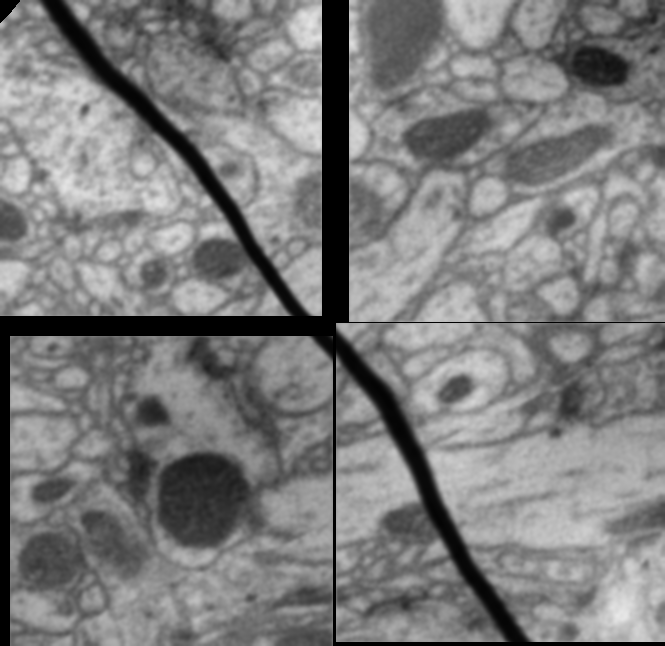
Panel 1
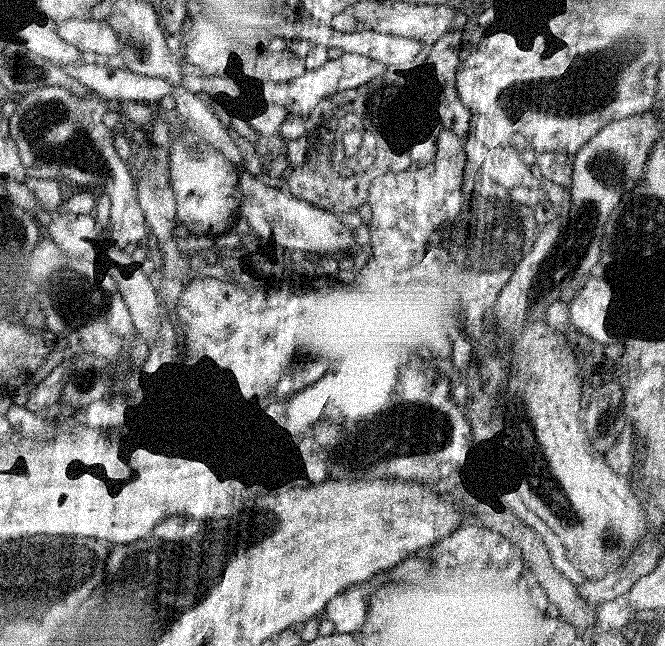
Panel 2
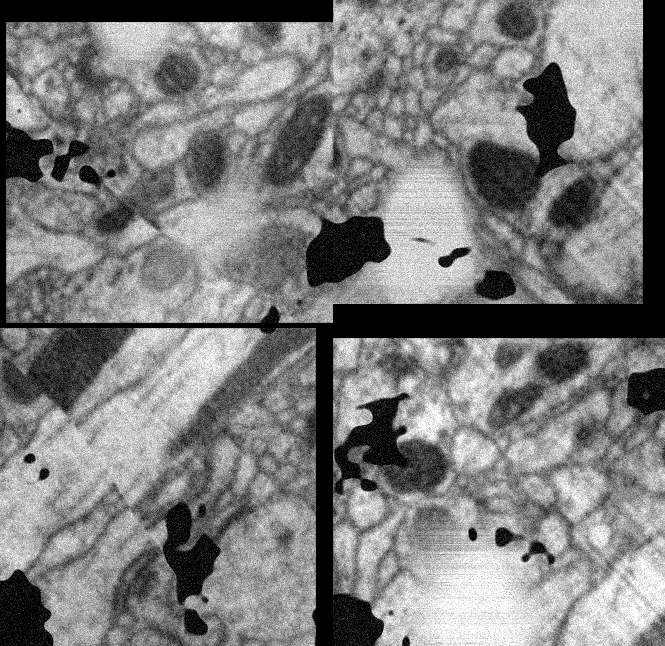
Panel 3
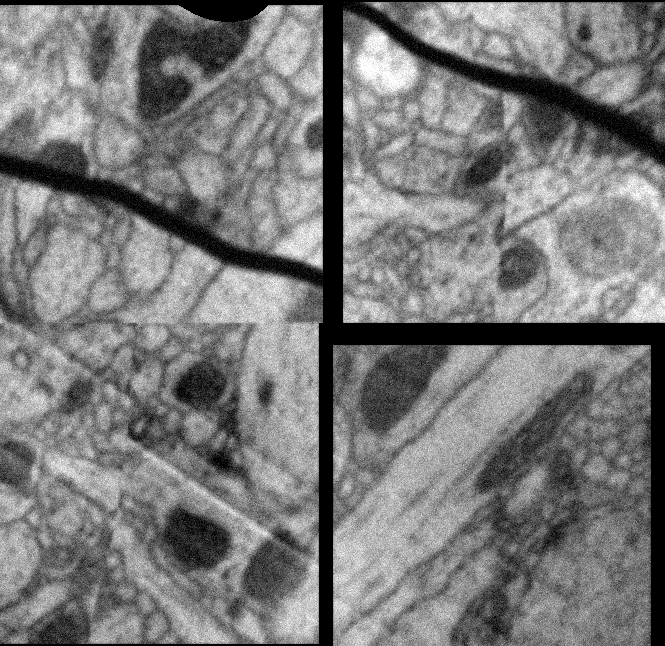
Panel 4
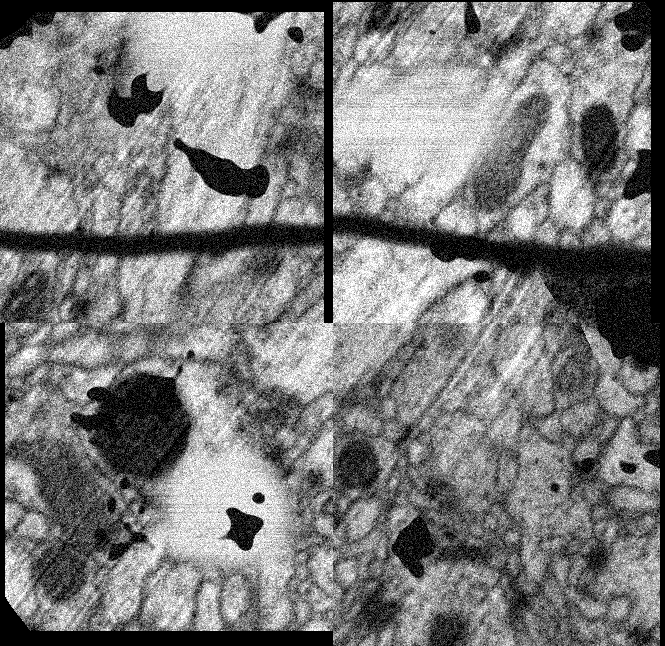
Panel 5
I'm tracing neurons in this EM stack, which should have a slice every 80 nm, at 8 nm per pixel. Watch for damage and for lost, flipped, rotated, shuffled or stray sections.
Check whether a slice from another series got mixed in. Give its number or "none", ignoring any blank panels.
2

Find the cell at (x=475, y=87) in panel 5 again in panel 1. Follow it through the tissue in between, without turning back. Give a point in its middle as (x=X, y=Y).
(x=622, y=215)

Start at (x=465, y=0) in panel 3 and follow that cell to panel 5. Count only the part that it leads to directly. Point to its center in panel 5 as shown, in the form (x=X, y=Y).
(x=364, y=516)

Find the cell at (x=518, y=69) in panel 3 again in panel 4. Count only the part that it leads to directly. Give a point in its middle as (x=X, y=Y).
(x=196, y=429)

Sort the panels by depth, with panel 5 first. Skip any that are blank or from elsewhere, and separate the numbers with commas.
5, 1, 4, 3

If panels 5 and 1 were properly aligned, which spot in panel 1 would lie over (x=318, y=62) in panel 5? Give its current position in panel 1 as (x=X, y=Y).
(x=603, y=402)

